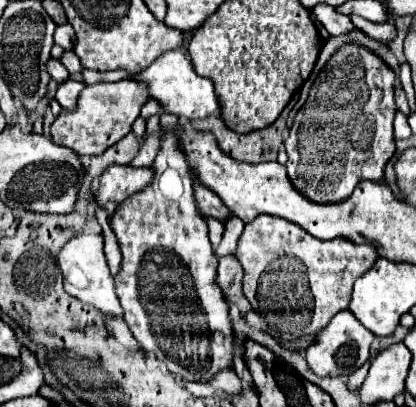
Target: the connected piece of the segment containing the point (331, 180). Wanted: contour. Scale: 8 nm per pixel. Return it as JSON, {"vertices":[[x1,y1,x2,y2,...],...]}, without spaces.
{"vertices":[[342,45,314,79,308,99,290,127,286,153,288,177,296,189,316,203,340,201,358,181,380,181,386,161,394,155,392,121,396,73,368,47]]}

